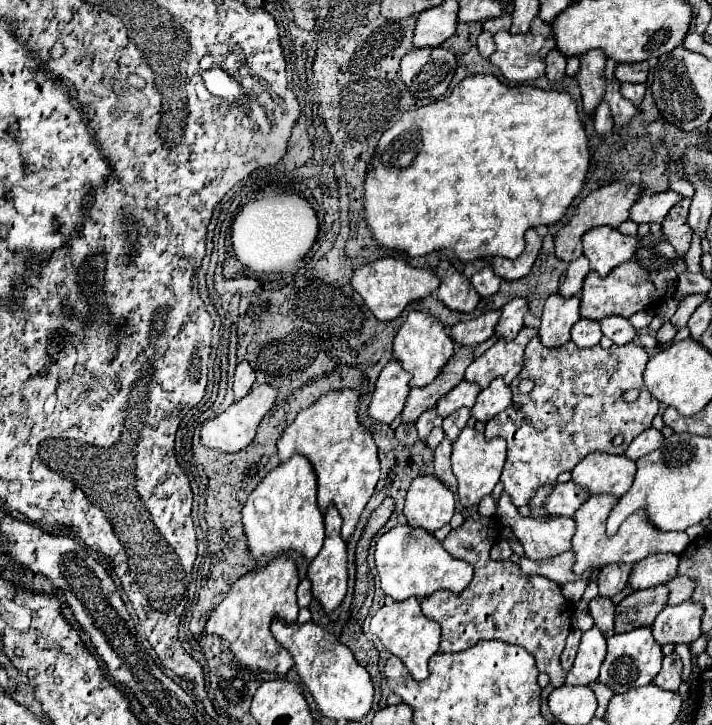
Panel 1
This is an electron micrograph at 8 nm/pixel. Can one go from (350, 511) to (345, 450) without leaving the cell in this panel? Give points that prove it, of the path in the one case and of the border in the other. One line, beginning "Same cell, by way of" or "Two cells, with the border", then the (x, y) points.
Same cell, by way of (354, 505)

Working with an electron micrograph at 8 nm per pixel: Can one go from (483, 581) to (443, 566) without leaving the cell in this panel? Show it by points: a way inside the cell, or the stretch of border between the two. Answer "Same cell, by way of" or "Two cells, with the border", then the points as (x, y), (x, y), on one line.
Two cells, with the border (420, 601), (437, 592), (461, 593), (472, 582), (473, 567), (466, 563), (466, 561), (454, 559), (444, 549), (442, 542)

